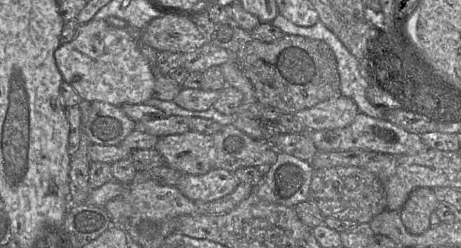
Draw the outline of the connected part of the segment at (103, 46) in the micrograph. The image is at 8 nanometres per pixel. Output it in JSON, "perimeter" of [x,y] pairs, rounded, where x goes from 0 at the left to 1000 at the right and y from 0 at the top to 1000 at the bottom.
{"perimeter":[[[200,77],[178,97],[169,141],[154,169],[132,177],[117,230],[137,327],[152,339],[178,403],[265,431],[271,419],[315,419],[332,395],[336,282],[304,206],[304,173],[286,153],[278,121],[247,109],[232,81]]]}

